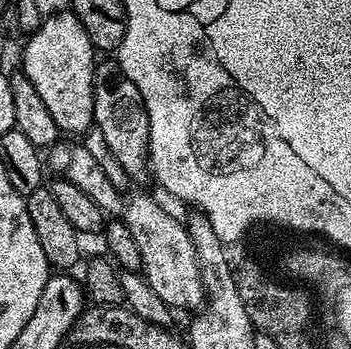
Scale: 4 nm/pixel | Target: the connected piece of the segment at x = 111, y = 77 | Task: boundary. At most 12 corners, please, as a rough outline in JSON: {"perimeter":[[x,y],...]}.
{"perimeter":[[116,58],[93,69],[93,127],[134,184],[151,175],[147,109]]}

